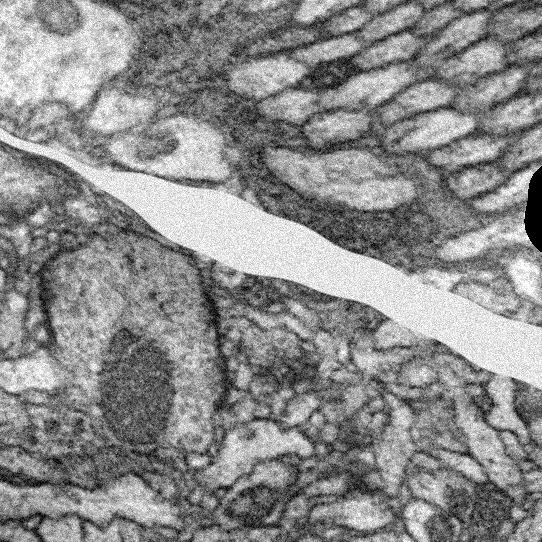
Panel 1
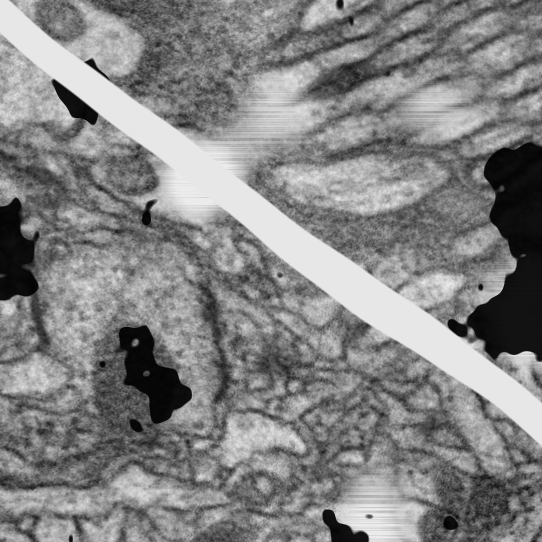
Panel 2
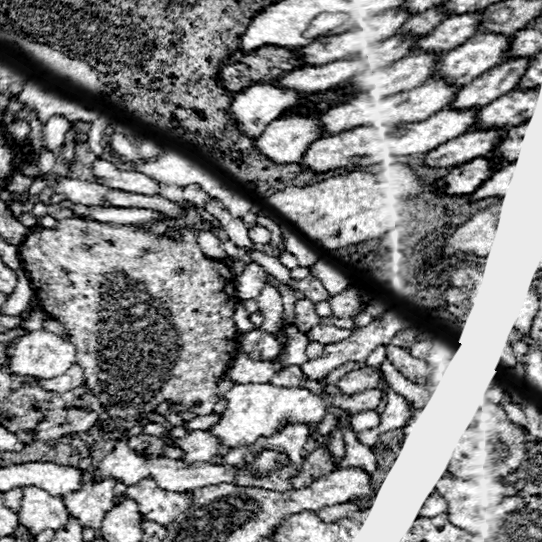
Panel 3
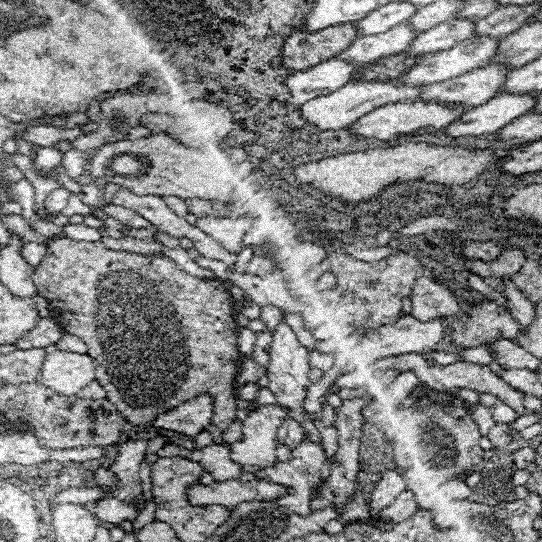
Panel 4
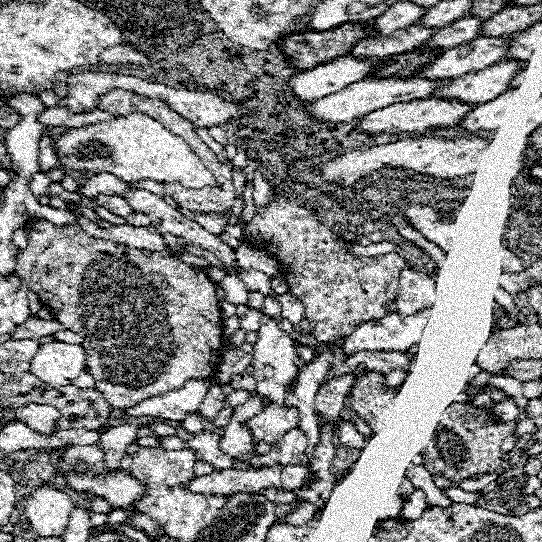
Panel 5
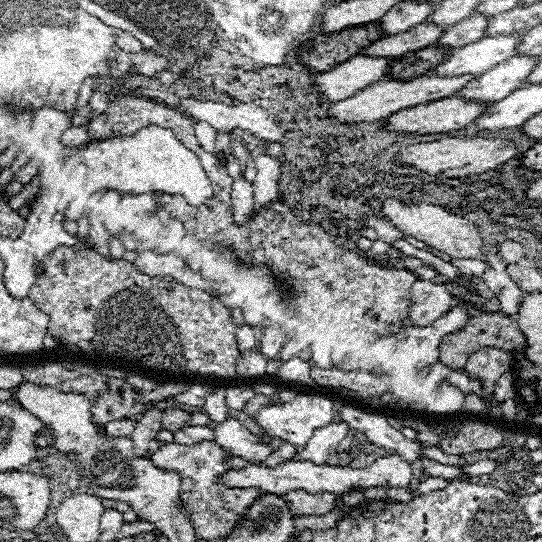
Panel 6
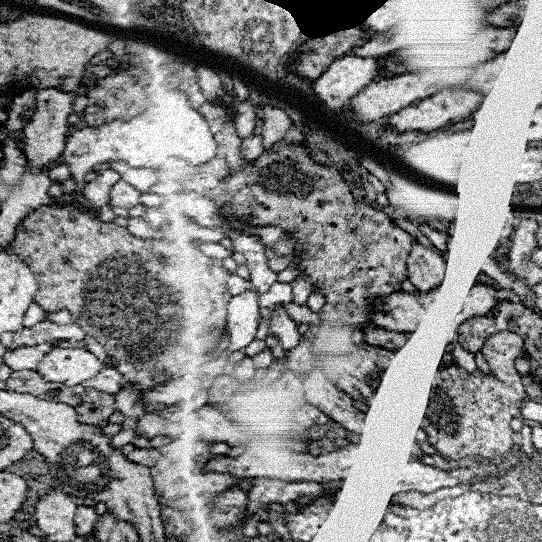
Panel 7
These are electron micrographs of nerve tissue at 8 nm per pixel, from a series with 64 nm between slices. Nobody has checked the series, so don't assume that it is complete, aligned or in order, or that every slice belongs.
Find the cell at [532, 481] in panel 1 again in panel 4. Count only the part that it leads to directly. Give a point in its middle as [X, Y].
[523, 459]

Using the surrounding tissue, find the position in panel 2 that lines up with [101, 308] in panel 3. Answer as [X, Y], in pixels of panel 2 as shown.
[96, 331]

